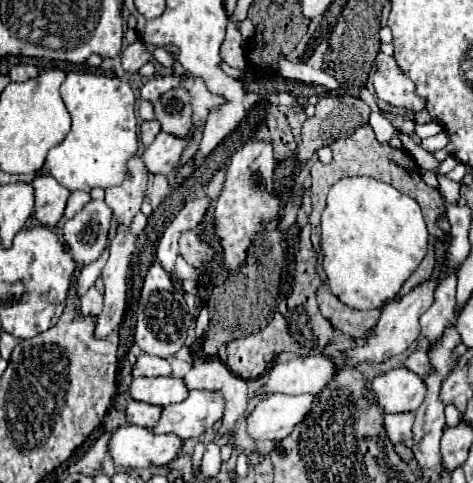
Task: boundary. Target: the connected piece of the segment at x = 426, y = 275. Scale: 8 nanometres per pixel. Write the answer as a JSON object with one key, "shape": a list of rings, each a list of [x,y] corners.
{"shape":[[[365,126],[365,128],[359,128],[351,138],[339,138],[331,144],[331,150],[333,150],[333,160],[331,164],[321,164],[321,162],[315,162],[311,166],[311,178],[313,178],[313,184],[309,188],[309,196],[313,200],[313,210],[311,210],[311,216],[309,216],[309,222],[311,222],[311,242],[313,242],[313,248],[319,252],[319,236],[321,236],[321,230],[319,230],[319,218],[321,218],[321,212],[325,208],[325,198],[327,198],[327,192],[329,188],[339,180],[339,178],[345,178],[345,176],[371,176],[375,180],[381,180],[381,182],[387,182],[391,186],[395,186],[399,192],[411,196],[423,210],[423,218],[425,218],[425,224],[427,224],[427,230],[429,230],[429,248],[427,248],[427,254],[423,258],[423,262],[417,266],[417,270],[407,278],[407,282],[403,284],[401,288],[401,296],[409,294],[413,288],[417,288],[419,284],[423,284],[425,280],[429,280],[435,272],[435,264],[437,264],[437,258],[435,258],[435,240],[441,238],[441,230],[435,226],[435,220],[439,216],[439,212],[445,210],[443,206],[443,200],[439,196],[439,190],[437,188],[431,188],[427,186],[423,180],[421,180],[421,174],[417,168],[405,168],[405,166],[417,166],[413,162],[413,158],[405,152],[405,150],[393,150],[389,144],[379,144],[375,140],[375,134],[371,130],[371,126]]]}

